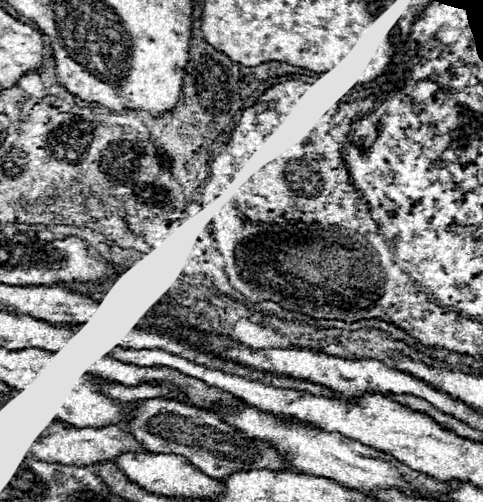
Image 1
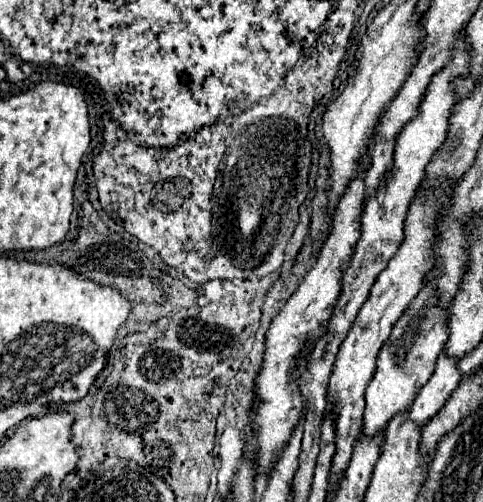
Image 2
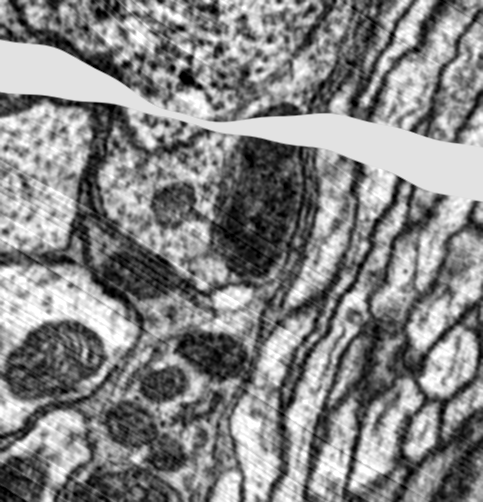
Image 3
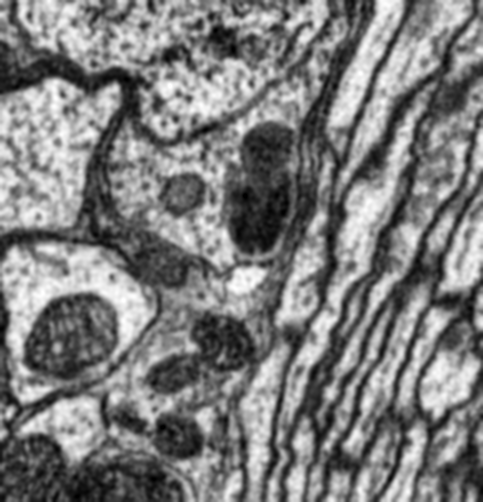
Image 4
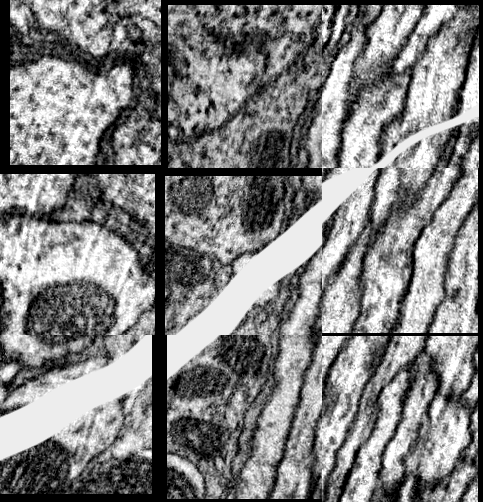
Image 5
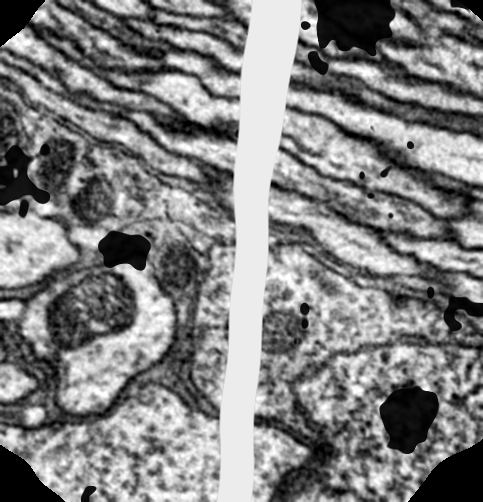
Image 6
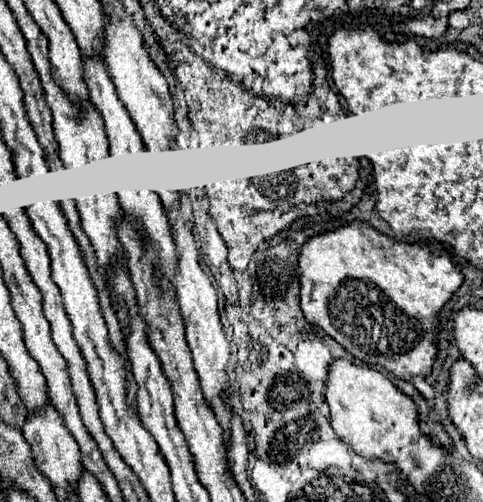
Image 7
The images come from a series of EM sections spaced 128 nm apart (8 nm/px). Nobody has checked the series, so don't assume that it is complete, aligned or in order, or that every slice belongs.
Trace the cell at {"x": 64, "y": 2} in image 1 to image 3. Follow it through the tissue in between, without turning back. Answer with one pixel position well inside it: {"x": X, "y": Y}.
{"x": 56, "y": 332}

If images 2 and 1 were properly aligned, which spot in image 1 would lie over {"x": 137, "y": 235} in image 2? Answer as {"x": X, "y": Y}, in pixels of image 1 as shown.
{"x": 244, "y": 141}

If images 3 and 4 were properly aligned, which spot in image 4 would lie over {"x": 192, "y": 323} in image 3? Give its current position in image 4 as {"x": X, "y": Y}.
{"x": 196, "y": 307}

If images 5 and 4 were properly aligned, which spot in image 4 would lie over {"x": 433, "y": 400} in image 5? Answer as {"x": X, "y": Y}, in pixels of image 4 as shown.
{"x": 427, "y": 381}

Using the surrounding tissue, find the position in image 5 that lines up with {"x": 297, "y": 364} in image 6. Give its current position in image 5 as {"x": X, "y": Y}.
{"x": 193, "y": 146}

